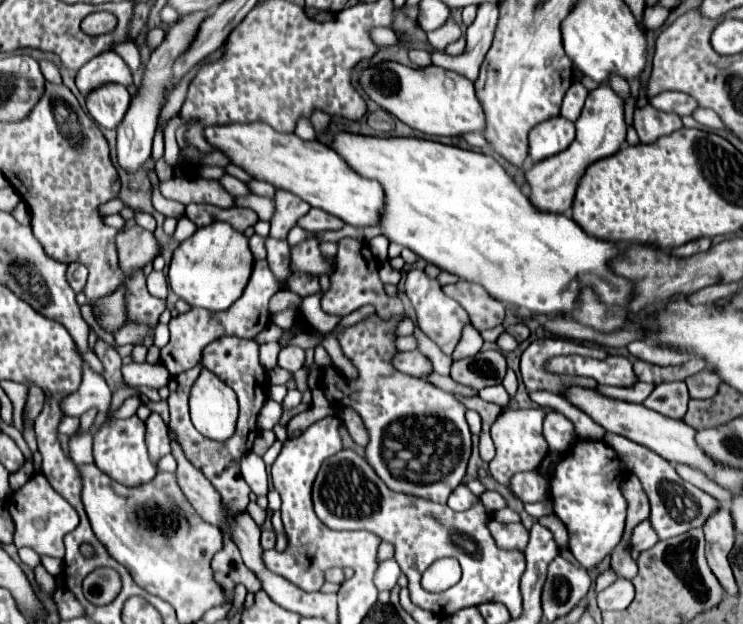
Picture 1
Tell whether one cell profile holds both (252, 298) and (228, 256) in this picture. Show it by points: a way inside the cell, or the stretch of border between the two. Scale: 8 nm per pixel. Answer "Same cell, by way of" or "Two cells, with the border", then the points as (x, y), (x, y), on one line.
Two cells, with the border (191, 308), (203, 308), (205, 311), (228, 310), (244, 293), (252, 275), (255, 259)

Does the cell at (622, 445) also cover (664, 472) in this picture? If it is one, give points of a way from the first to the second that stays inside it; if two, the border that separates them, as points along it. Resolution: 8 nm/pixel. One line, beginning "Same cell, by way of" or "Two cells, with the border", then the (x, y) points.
Same cell, by way of (652, 473)

